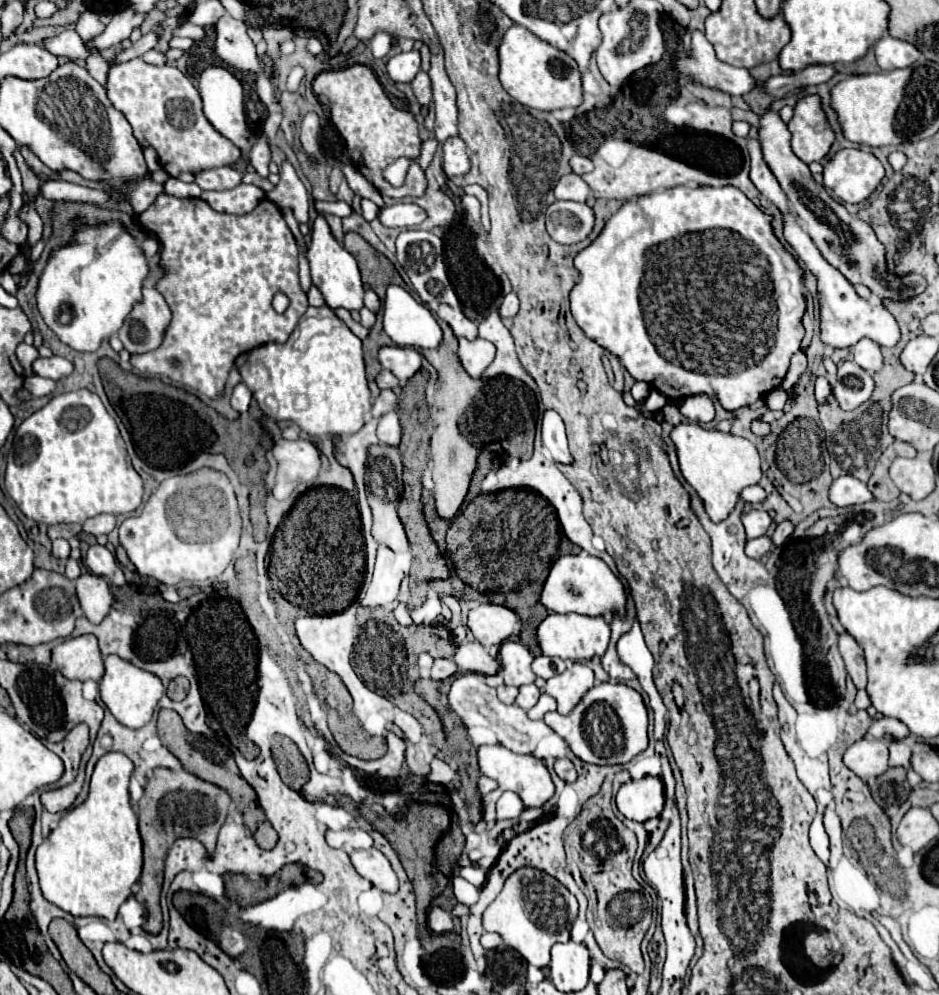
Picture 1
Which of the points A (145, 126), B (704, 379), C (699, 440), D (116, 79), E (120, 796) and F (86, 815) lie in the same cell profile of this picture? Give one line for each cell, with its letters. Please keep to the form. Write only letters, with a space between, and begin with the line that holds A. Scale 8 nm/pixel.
A D
B
C
E F

